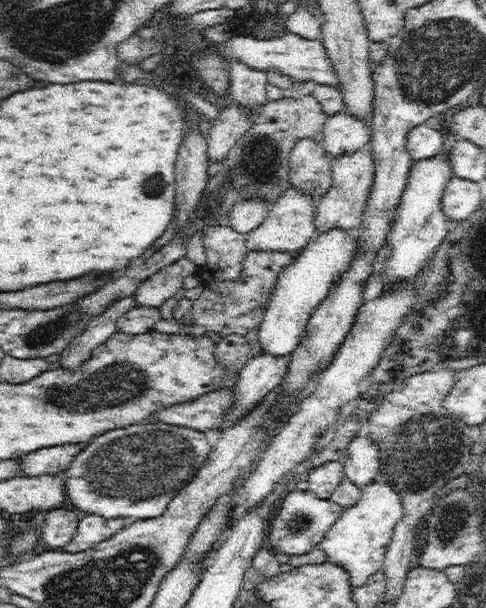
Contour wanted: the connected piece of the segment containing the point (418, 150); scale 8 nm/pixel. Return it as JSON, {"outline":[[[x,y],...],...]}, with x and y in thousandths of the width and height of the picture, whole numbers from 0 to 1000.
{"outline":[[[872,202],[848,211],[837,224],[835,243],[850,265],[889,260],[909,247],[909,220]]]}

